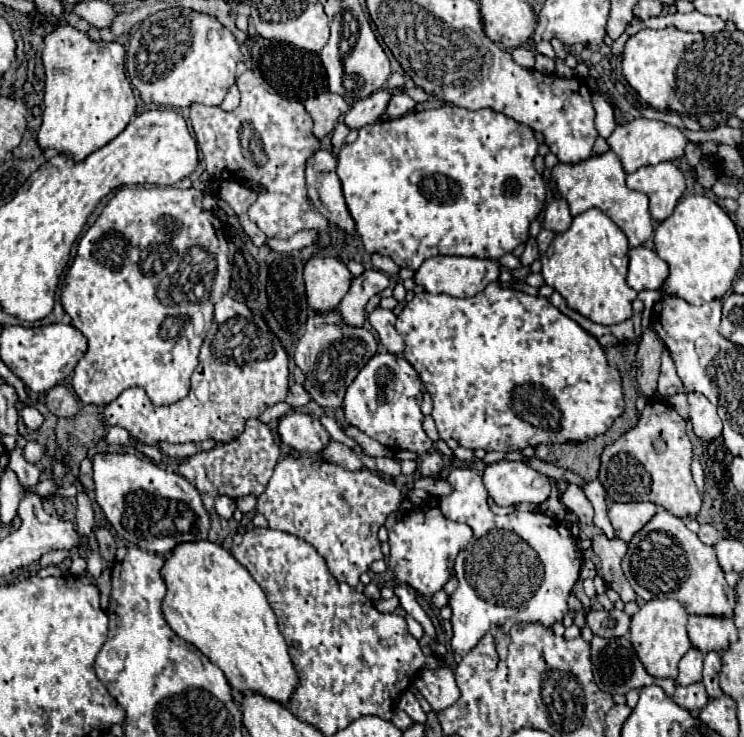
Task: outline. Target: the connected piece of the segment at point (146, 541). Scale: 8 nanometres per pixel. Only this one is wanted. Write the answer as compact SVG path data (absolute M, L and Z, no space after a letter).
M96 453L92 455L96 501L106 519L128 543L168 555L176 543L208 539L210 515L202 505L198 489L180 473L168 471L136 453Z

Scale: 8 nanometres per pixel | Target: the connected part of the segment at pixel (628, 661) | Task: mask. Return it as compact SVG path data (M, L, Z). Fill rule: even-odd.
M594 637L590 641L590 651L592 651L592 671L594 671L594 681L596 685L604 691L604 693L620 693L620 695L626 695L630 689L642 689L646 685L658 685L664 689L664 693L668 697L674 695L674 681L672 679L656 679L652 675L646 673L646 669L642 667L632 643L626 639L626 637L614 637L614 639L604 639L604 637Z

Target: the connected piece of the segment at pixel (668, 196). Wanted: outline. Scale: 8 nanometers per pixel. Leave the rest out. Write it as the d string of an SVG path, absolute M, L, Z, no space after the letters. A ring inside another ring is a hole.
M670 161L640 167L638 171L626 177L626 185L634 191L648 195L650 217L654 221L668 219L678 199L686 191L686 181L684 181L682 171Z

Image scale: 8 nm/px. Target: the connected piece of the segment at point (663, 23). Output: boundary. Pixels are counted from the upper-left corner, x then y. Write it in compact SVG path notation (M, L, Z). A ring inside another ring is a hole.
M698 11L692 13L668 13L668 15L658 15L648 19L646 23L656 23L658 29L662 27L676 27L682 31L694 31L694 33L716 33L724 29L724 21L720 17L710 17L702 15Z

